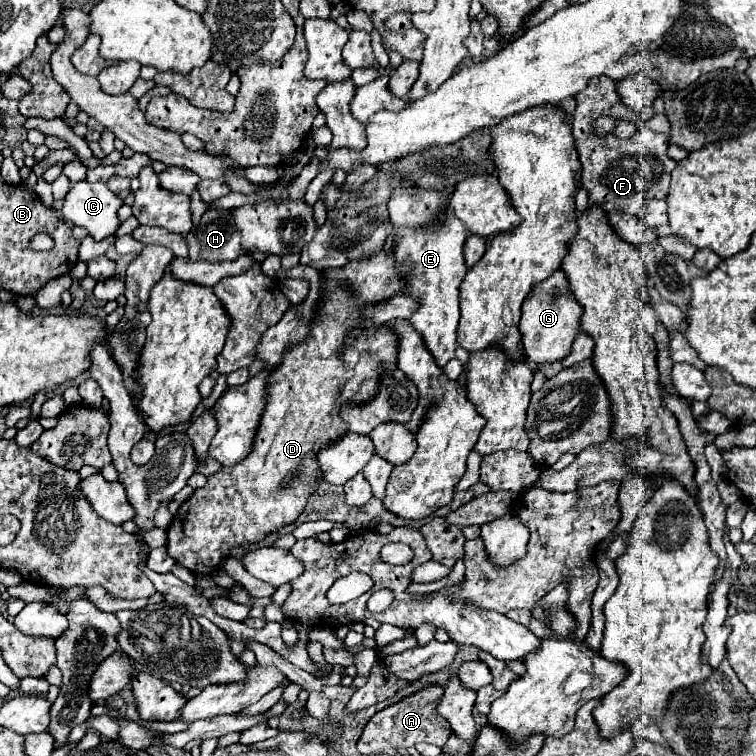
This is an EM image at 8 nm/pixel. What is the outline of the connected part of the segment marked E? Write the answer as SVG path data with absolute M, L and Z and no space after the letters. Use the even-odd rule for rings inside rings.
M451 212L445 220L425 230L401 228L395 236L395 266L397 272L407 280L407 294L421 302L419 310L413 314L411 324L421 334L427 350L433 354L439 368L443 368L451 358L455 358L455 332L459 324L459 284L467 274L463 260L463 244L467 230Z

